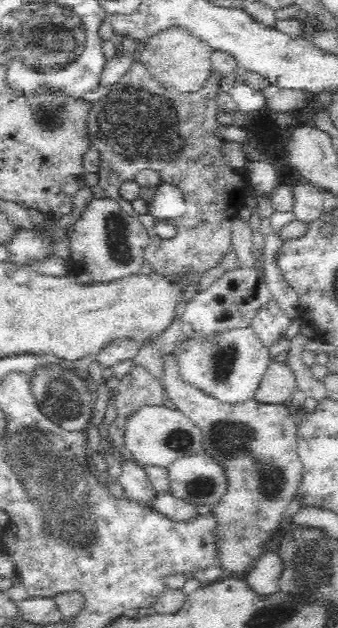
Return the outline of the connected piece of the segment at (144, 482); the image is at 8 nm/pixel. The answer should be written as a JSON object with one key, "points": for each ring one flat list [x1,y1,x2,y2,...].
{"points":[[127,460,122,467,122,473,117,477,116,483,124,490,124,499,154,510,159,493,147,478,144,467,139,467]]}

